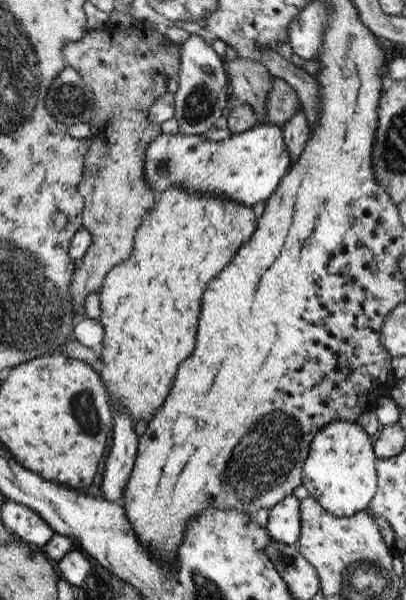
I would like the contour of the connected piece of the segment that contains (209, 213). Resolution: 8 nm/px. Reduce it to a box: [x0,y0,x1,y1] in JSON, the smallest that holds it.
[99,184,257,423]

